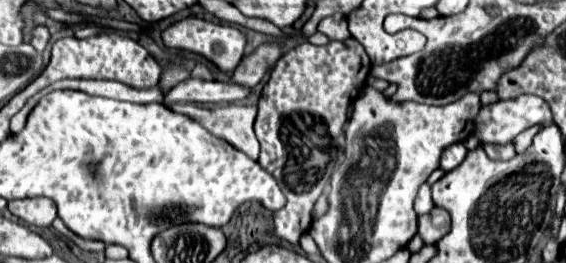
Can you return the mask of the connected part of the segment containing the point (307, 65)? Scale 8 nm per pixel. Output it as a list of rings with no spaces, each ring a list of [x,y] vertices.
[[[353,37],[345,41],[331,41],[323,47],[305,41],[295,49],[287,51],[275,63],[269,81],[261,91],[259,113],[255,119],[255,135],[261,143],[259,165],[263,165],[263,169],[267,169],[277,179],[277,185],[287,197],[287,205],[273,213],[271,231],[289,245],[297,245],[299,237],[309,229],[313,205],[323,193],[323,187],[329,183],[333,169],[339,165],[337,161],[339,135],[343,133],[345,127],[347,107],[357,97],[357,89],[364,85],[370,69],[371,61],[367,53]]]

